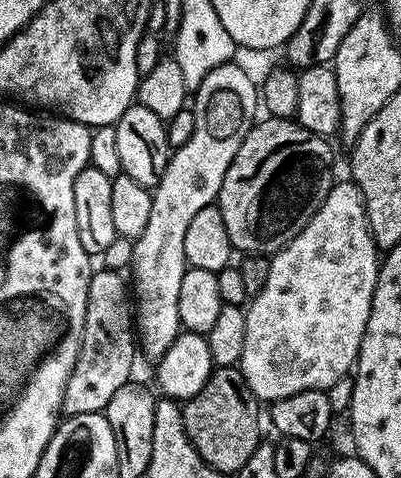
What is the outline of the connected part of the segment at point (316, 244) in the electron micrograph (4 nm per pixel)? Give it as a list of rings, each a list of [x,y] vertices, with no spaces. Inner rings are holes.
[[[338,180],[315,215],[277,253],[272,254],[270,271],[263,289],[251,297],[245,309],[245,334],[239,368],[247,387],[261,403],[287,399],[299,391],[328,391],[339,379],[350,376],[371,315],[371,299],[377,282],[379,250],[369,233],[365,204],[352,180]]]

